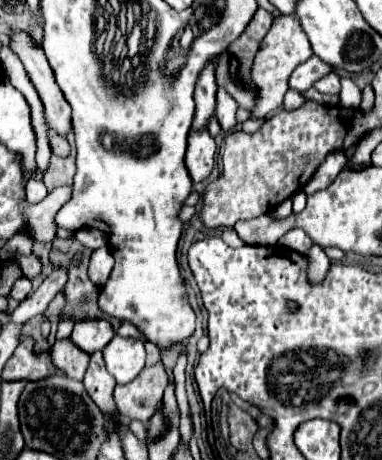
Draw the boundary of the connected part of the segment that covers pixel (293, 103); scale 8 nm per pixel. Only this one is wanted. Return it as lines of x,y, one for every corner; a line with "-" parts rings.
288,91
286,93
286,97
284,97
284,109
296,109
296,107
300,107
302,103
304,103
306,99
302,97
302,93
296,93
296,91

